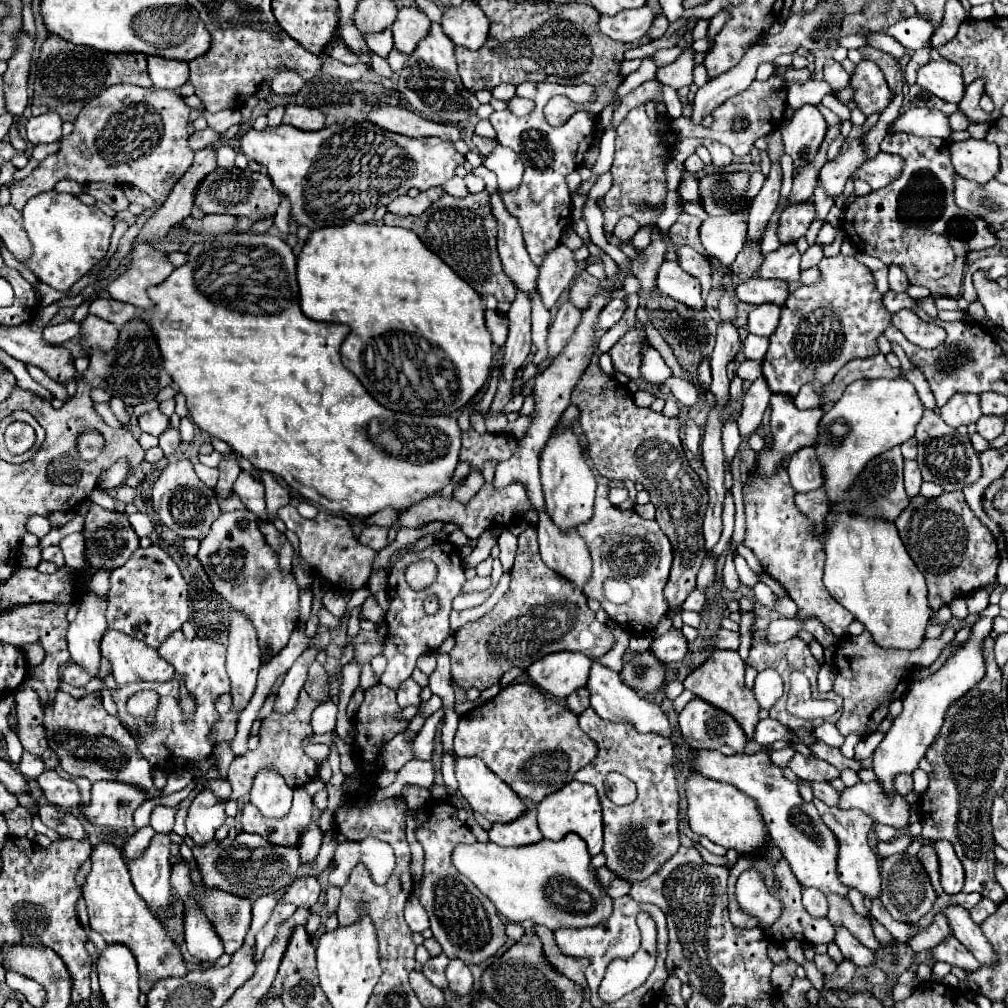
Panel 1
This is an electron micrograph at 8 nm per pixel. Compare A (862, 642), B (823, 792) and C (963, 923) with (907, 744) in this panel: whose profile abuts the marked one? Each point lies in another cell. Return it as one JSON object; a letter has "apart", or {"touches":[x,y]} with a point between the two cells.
{"A":{"touches":[907,689]},"B":"apart","C":"apart"}

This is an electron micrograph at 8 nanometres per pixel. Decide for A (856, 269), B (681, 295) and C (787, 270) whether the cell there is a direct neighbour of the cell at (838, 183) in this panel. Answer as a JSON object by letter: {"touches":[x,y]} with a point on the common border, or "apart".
{"A":"apart","B":"apart","C":"apart"}

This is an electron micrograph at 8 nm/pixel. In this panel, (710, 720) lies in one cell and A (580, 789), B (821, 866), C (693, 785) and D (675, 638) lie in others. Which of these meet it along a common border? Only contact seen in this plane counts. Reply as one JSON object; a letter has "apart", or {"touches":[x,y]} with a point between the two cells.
{"A":"apart","B":{"touches":[716,751]},"C":"apart","D":"apart"}

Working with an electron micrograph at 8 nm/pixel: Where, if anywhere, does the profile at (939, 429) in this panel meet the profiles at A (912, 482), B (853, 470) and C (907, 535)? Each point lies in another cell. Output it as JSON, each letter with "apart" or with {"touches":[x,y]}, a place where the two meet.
{"A":{"touches":[919,470]},"B":{"touches":[919,421]},"C":{"touches":[953,491]}}

